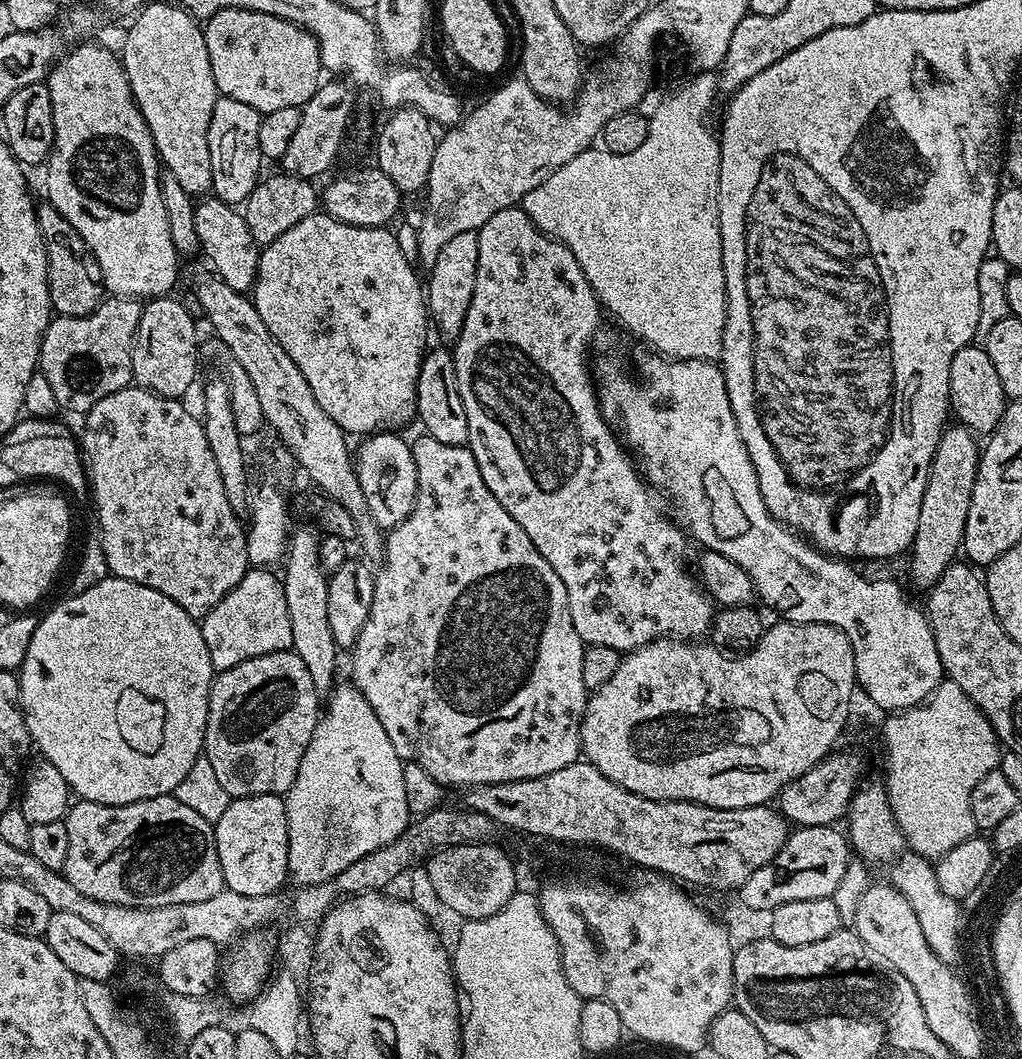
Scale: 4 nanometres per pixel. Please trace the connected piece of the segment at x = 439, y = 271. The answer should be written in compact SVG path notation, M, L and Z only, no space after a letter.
M475 232L457 234L450 238L442 250L438 250L438 258L434 258L434 266L427 273L426 303L430 324L448 339L455 341L462 330L462 322L466 318L466 310L470 308L470 298L474 298L474 282L478 274L478 235Z

